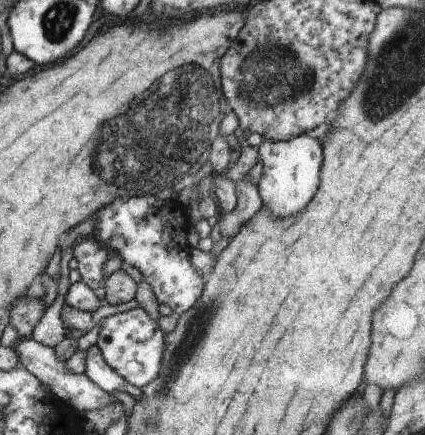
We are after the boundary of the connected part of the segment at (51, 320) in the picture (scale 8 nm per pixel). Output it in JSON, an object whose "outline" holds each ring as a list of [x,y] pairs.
{"outline":[[[58,296],[50,306],[46,316],[36,324],[32,337],[36,342],[55,348],[66,338],[66,326],[61,315],[63,306],[67,303],[66,296]]]}

